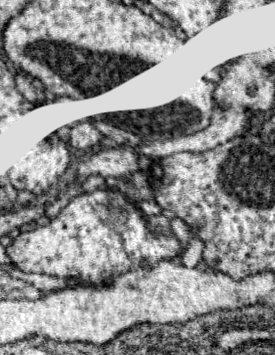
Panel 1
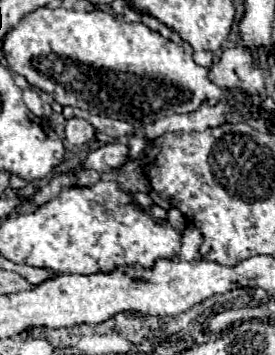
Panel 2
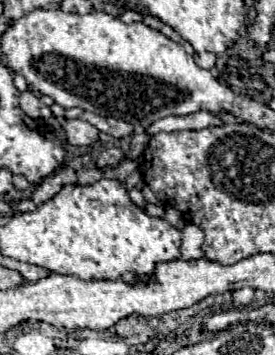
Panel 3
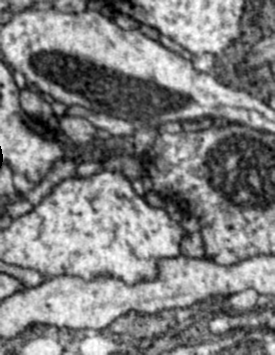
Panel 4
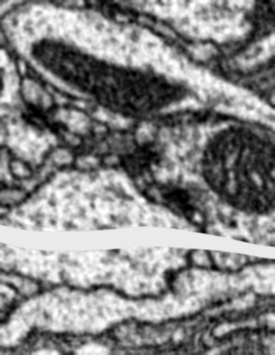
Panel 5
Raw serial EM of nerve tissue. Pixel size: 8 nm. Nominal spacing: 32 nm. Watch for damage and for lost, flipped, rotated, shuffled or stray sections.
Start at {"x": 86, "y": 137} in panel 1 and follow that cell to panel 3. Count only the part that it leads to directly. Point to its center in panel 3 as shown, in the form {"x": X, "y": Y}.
{"x": 81, "y": 133}

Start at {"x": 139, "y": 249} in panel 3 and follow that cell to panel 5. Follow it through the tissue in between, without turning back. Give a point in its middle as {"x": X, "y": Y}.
{"x": 96, "y": 221}

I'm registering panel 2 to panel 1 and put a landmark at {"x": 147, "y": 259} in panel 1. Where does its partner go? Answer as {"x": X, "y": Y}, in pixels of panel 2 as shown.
{"x": 143, "y": 254}

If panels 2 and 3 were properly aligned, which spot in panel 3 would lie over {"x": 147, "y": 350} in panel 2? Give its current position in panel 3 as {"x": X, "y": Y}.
{"x": 149, "y": 350}

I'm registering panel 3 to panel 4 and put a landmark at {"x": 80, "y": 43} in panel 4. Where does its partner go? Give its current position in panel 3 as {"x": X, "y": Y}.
{"x": 83, "y": 46}

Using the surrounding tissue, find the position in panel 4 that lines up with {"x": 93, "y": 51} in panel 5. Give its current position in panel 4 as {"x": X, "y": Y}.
{"x": 92, "y": 56}

